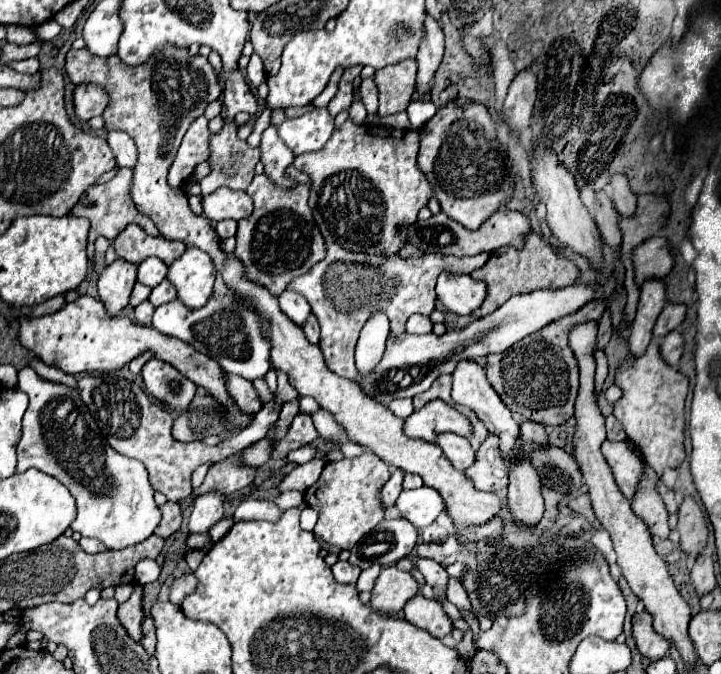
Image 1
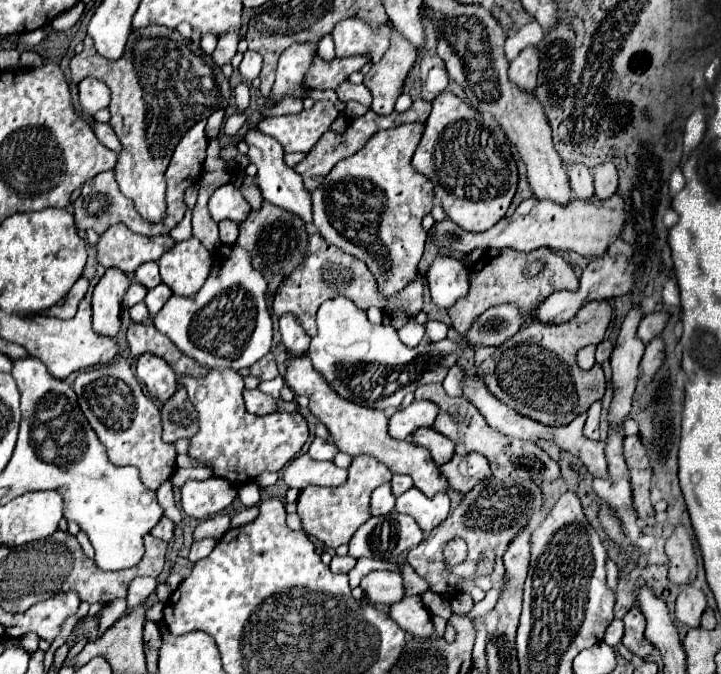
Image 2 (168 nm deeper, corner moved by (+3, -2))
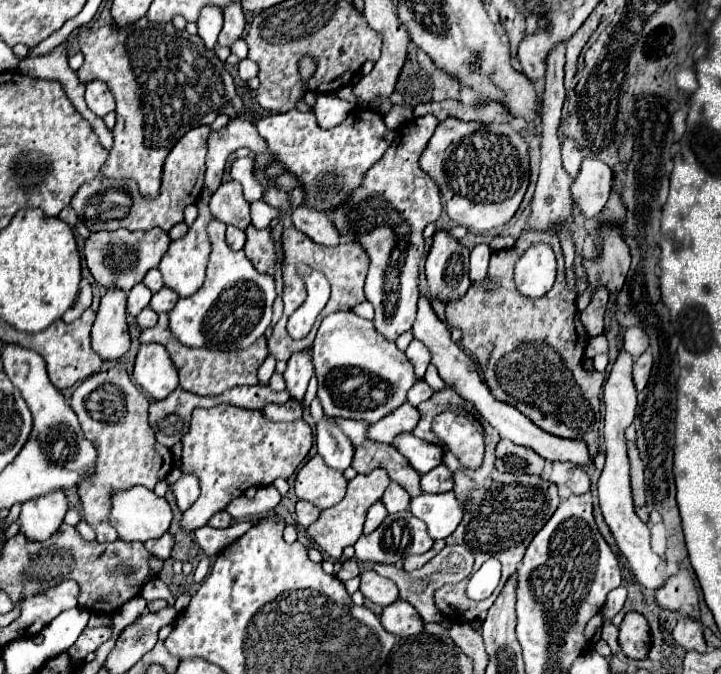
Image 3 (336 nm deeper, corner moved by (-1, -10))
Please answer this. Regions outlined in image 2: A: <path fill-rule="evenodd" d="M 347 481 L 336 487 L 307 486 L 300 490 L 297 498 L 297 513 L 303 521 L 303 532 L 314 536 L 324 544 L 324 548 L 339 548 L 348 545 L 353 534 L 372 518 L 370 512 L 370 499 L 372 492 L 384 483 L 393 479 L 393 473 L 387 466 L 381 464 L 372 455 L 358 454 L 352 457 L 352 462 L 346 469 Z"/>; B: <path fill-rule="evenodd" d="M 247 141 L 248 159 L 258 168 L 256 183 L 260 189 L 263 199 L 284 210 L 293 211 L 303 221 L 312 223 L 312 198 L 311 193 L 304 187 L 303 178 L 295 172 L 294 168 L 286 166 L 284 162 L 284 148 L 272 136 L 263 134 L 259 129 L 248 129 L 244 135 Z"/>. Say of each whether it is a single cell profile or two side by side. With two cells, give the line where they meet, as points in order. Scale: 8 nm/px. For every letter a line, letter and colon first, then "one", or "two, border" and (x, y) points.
A: one
B: one

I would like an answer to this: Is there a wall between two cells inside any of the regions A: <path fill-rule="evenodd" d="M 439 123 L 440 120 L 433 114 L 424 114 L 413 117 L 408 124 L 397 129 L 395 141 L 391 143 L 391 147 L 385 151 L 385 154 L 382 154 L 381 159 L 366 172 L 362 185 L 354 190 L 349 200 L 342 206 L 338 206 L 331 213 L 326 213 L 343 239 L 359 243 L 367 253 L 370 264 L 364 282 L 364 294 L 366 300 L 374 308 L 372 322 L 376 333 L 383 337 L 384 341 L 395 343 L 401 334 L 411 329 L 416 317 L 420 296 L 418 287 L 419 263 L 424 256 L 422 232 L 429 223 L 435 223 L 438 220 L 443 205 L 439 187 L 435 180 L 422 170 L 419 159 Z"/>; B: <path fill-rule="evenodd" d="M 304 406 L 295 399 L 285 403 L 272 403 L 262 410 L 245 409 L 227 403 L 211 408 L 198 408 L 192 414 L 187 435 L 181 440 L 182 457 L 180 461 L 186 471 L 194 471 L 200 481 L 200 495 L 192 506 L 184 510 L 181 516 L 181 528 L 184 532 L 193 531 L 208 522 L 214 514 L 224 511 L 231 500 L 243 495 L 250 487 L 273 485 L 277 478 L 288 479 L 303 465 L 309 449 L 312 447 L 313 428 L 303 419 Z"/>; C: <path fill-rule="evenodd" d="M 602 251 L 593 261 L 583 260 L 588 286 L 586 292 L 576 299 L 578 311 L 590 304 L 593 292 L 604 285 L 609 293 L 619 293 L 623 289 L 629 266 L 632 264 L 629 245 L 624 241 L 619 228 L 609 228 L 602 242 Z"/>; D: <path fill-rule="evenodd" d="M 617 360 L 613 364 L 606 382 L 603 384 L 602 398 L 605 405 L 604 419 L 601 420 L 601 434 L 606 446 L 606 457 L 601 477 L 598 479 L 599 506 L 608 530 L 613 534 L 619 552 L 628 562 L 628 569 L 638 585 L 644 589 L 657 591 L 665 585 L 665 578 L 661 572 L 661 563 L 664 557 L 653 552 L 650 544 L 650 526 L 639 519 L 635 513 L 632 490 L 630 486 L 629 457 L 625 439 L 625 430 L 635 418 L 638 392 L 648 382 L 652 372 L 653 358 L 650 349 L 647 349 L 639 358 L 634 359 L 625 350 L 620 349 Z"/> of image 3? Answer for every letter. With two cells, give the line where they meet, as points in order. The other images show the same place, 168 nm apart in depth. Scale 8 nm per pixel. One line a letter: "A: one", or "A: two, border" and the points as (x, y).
A: one
B: two, border (262, 410), (269, 419), (275, 421), (302, 419)
C: one
D: two, border (634, 359), (631, 366), (631, 376), (637, 392)

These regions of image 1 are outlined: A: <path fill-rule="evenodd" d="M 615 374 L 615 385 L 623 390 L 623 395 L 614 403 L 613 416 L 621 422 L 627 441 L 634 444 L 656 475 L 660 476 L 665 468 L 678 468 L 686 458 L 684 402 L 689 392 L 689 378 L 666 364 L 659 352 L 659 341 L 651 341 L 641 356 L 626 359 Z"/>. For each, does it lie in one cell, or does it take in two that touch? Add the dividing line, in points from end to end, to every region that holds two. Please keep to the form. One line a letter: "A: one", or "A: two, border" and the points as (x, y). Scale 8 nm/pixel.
A: one

